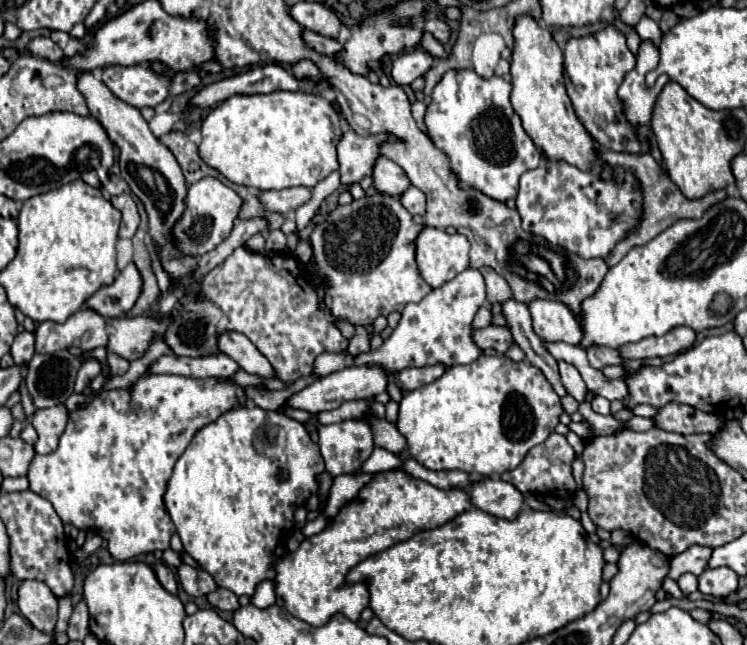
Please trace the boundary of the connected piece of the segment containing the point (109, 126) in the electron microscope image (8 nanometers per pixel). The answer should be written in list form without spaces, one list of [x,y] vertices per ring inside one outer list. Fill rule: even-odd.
[[[82,72],[78,74],[78,90],[86,96],[88,108],[92,118],[96,118],[108,138],[118,146],[120,150],[120,170],[122,170],[122,178],[128,182],[128,186],[132,188],[132,192],[142,200],[146,212],[148,212],[148,220],[150,220],[150,236],[156,244],[162,244],[162,264],[164,270],[168,270],[172,274],[172,278],[178,276],[188,276],[190,268],[196,268],[196,260],[182,260],[178,256],[178,252],[174,252],[174,248],[170,248],[170,228],[174,224],[174,220],[182,214],[184,208],[184,196],[186,196],[186,182],[182,176],[182,170],[178,168],[178,162],[174,160],[174,156],[168,152],[166,146],[160,144],[160,140],[150,132],[148,122],[142,118],[140,110],[126,104],[124,100],[118,100],[92,72]]]

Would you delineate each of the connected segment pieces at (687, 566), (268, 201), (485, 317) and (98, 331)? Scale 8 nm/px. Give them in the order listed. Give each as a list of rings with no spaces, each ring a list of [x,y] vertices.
[[[692,546],[688,550],[684,550],[682,554],[670,558],[670,572],[668,572],[668,578],[672,580],[678,580],[682,574],[690,572],[690,574],[696,574],[700,576],[704,570],[706,570],[706,560],[710,558],[710,548],[704,548],[704,546]]]
[[[286,188],[286,190],[270,190],[258,192],[258,200],[268,212],[292,214],[300,204],[310,200],[310,188]]]
[[[484,306],[484,308],[478,310],[472,326],[474,326],[474,328],[486,328],[486,326],[490,326],[490,324],[492,324],[492,310]]]
[[[82,308],[72,314],[64,324],[42,322],[38,324],[36,336],[36,354],[52,354],[76,346],[80,350],[90,350],[96,346],[108,346],[108,336],[104,332],[106,320],[94,310]]]

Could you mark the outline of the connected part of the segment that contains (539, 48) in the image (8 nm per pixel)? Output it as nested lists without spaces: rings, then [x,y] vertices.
[[[524,14],[514,24],[514,46],[512,46],[512,94],[510,102],[522,120],[526,134],[532,142],[552,160],[566,160],[582,170],[600,172],[606,166],[594,146],[592,138],[574,114],[572,102],[564,86],[562,50],[552,38],[548,28],[542,28],[530,14]]]

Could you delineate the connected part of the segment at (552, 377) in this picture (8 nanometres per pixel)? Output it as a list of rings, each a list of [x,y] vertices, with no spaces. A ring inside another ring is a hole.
[[[506,300],[506,304],[502,304],[502,308],[504,308],[504,316],[508,320],[508,328],[516,340],[516,344],[524,350],[526,360],[546,374],[546,378],[550,380],[550,384],[558,392],[558,396],[566,396],[568,392],[560,382],[560,372],[558,372],[556,360],[552,358],[552,354],[544,348],[542,340],[532,330],[528,306],[518,304],[516,300]]]

